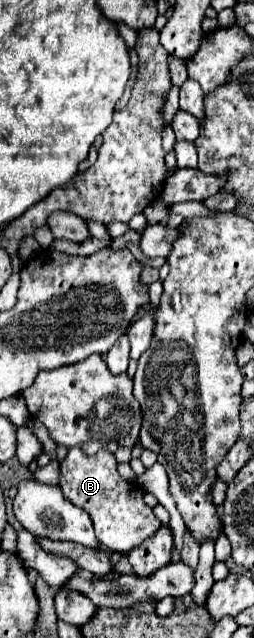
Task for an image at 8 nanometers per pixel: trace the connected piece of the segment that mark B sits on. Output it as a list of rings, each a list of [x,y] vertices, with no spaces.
[[[68,449],[66,459],[60,463],[60,487],[68,501],[82,507],[96,529],[96,537],[102,547],[110,551],[128,553],[142,545],[142,541],[154,537],[162,527],[154,511],[144,503],[144,491],[134,481],[124,481],[116,471],[116,459],[112,453],[102,449],[94,457],[82,453],[82,449]]]

